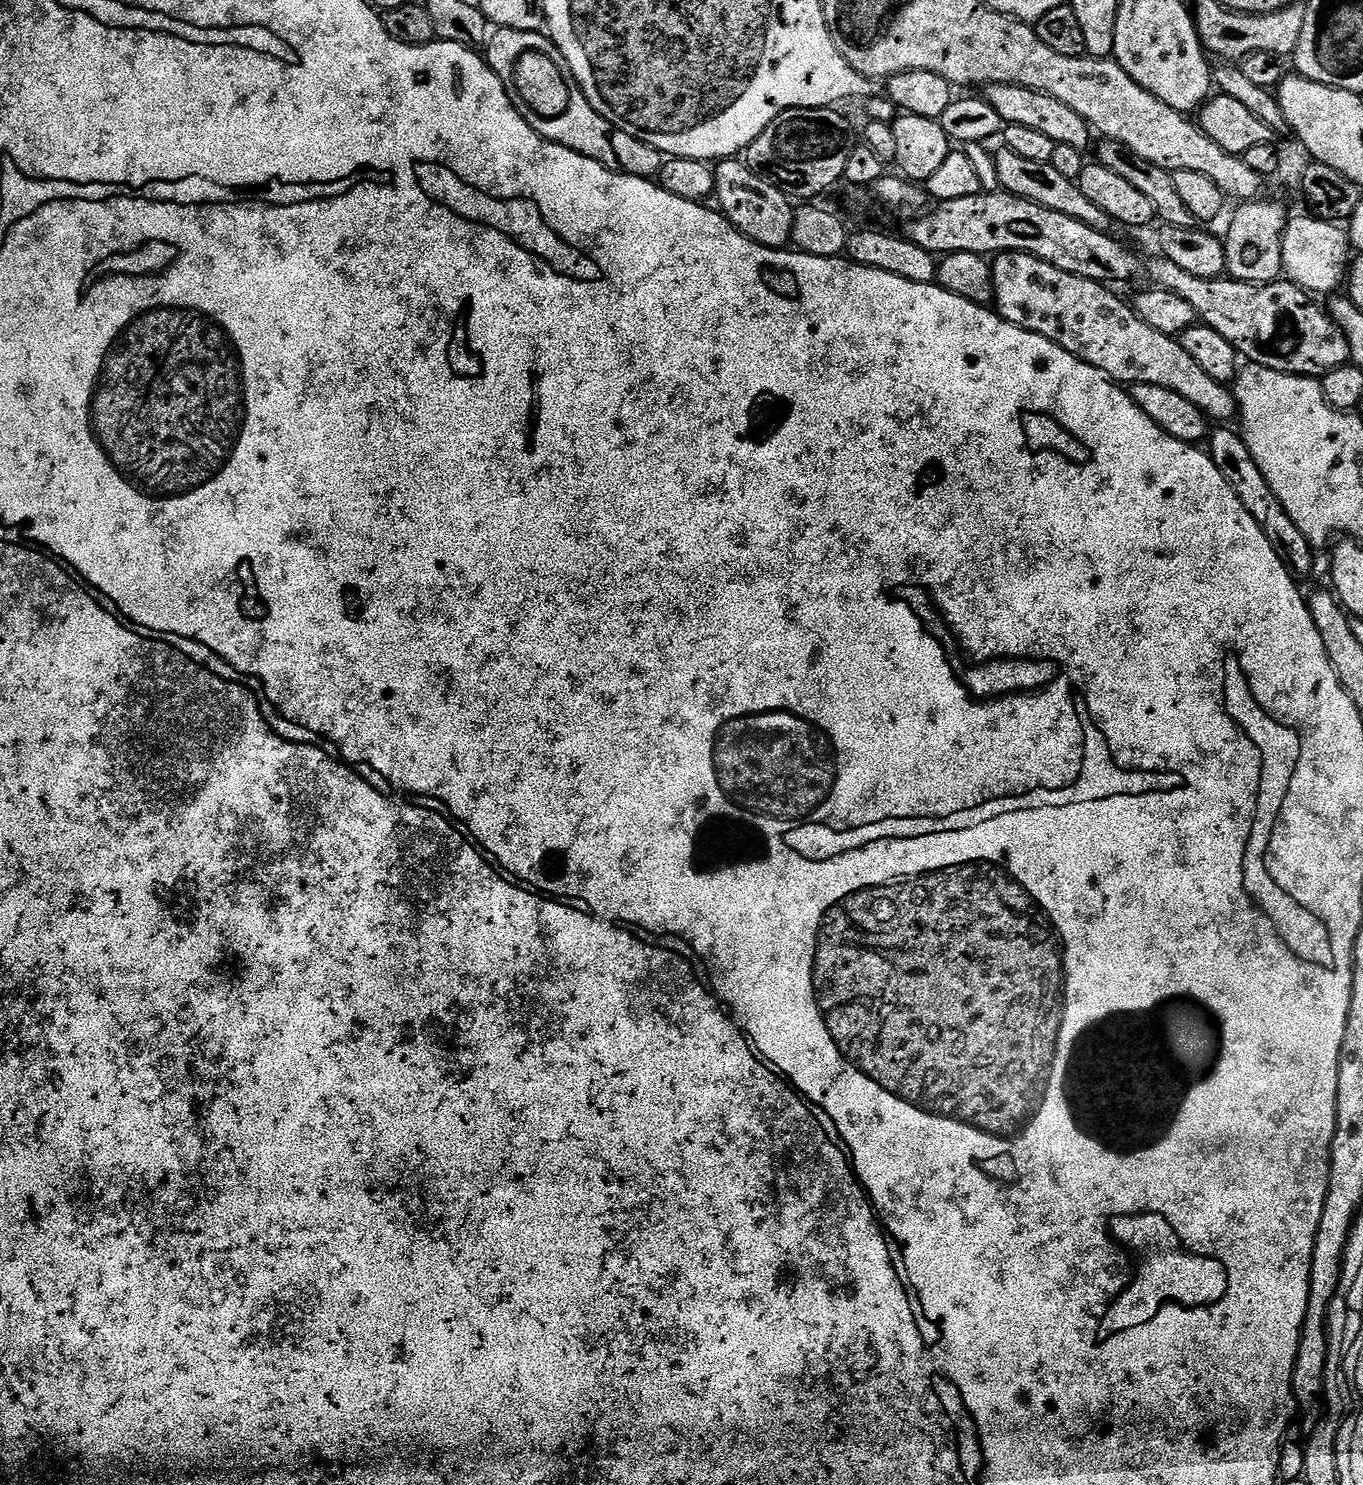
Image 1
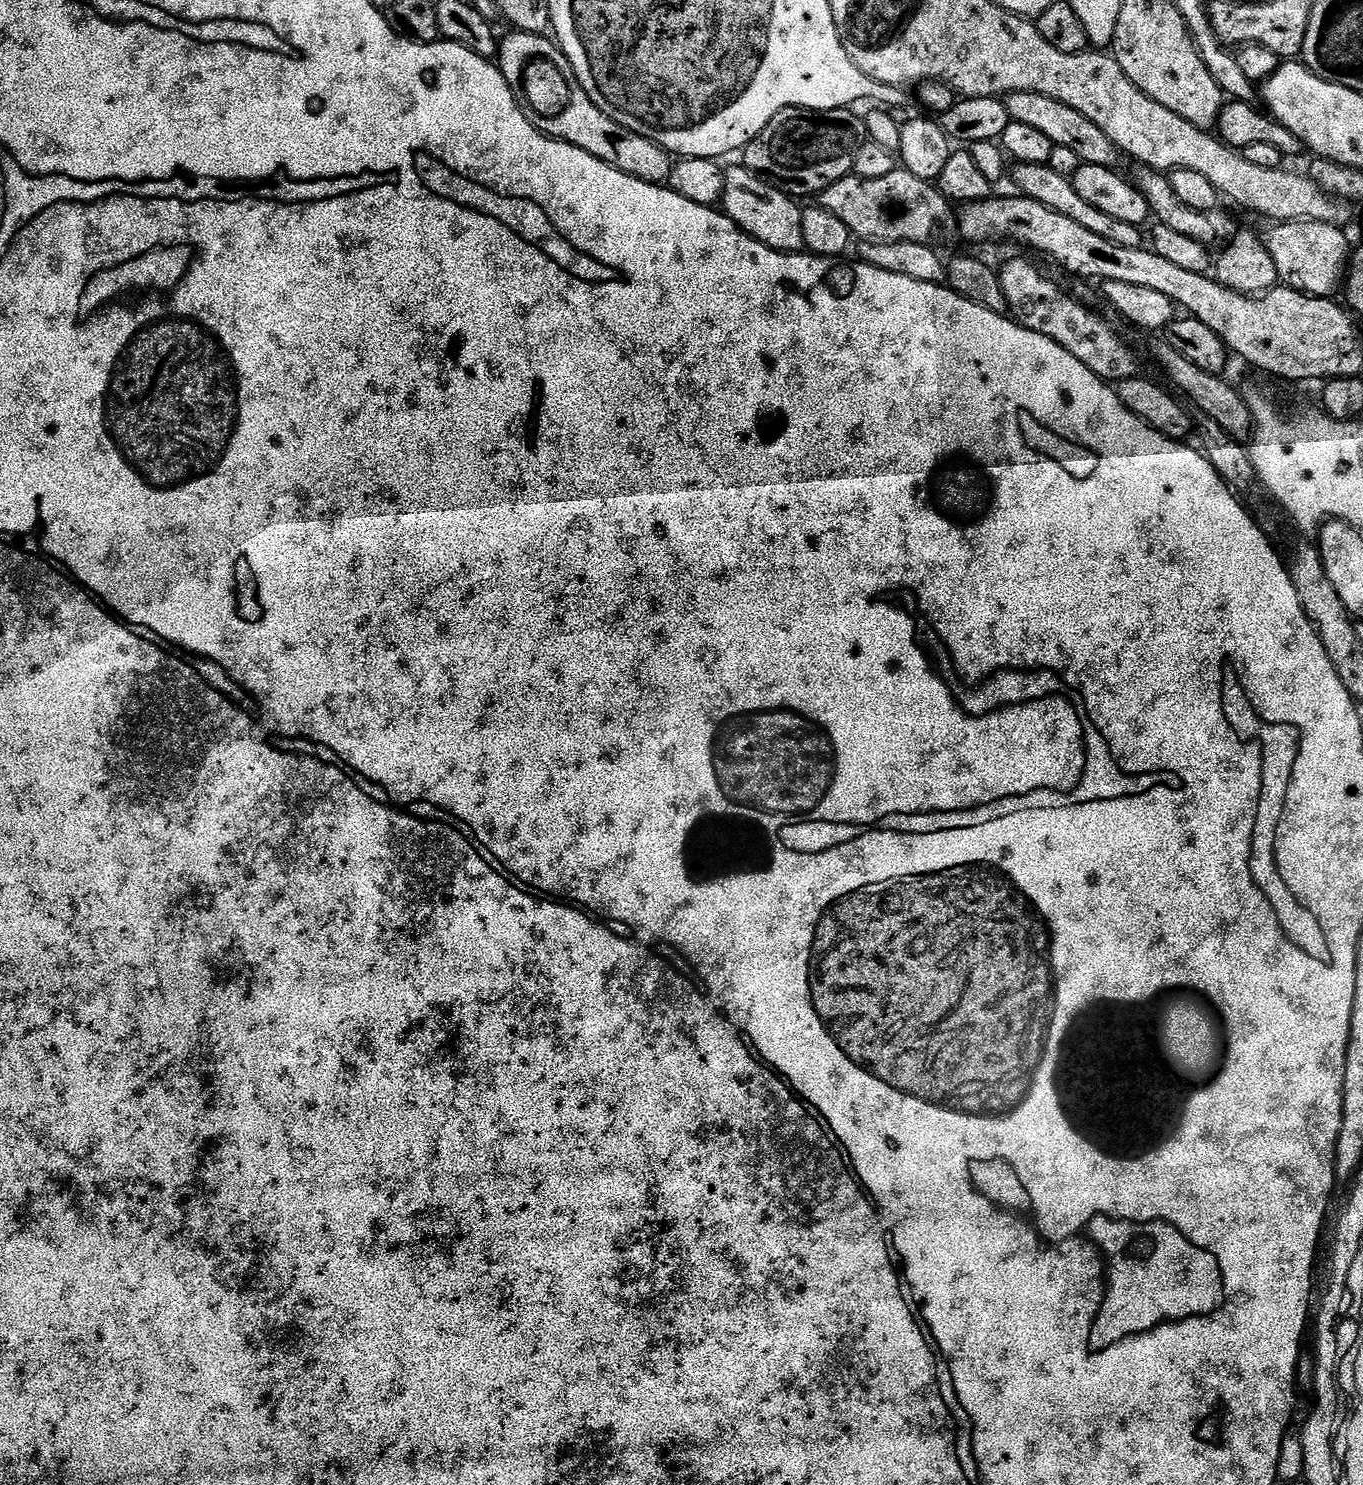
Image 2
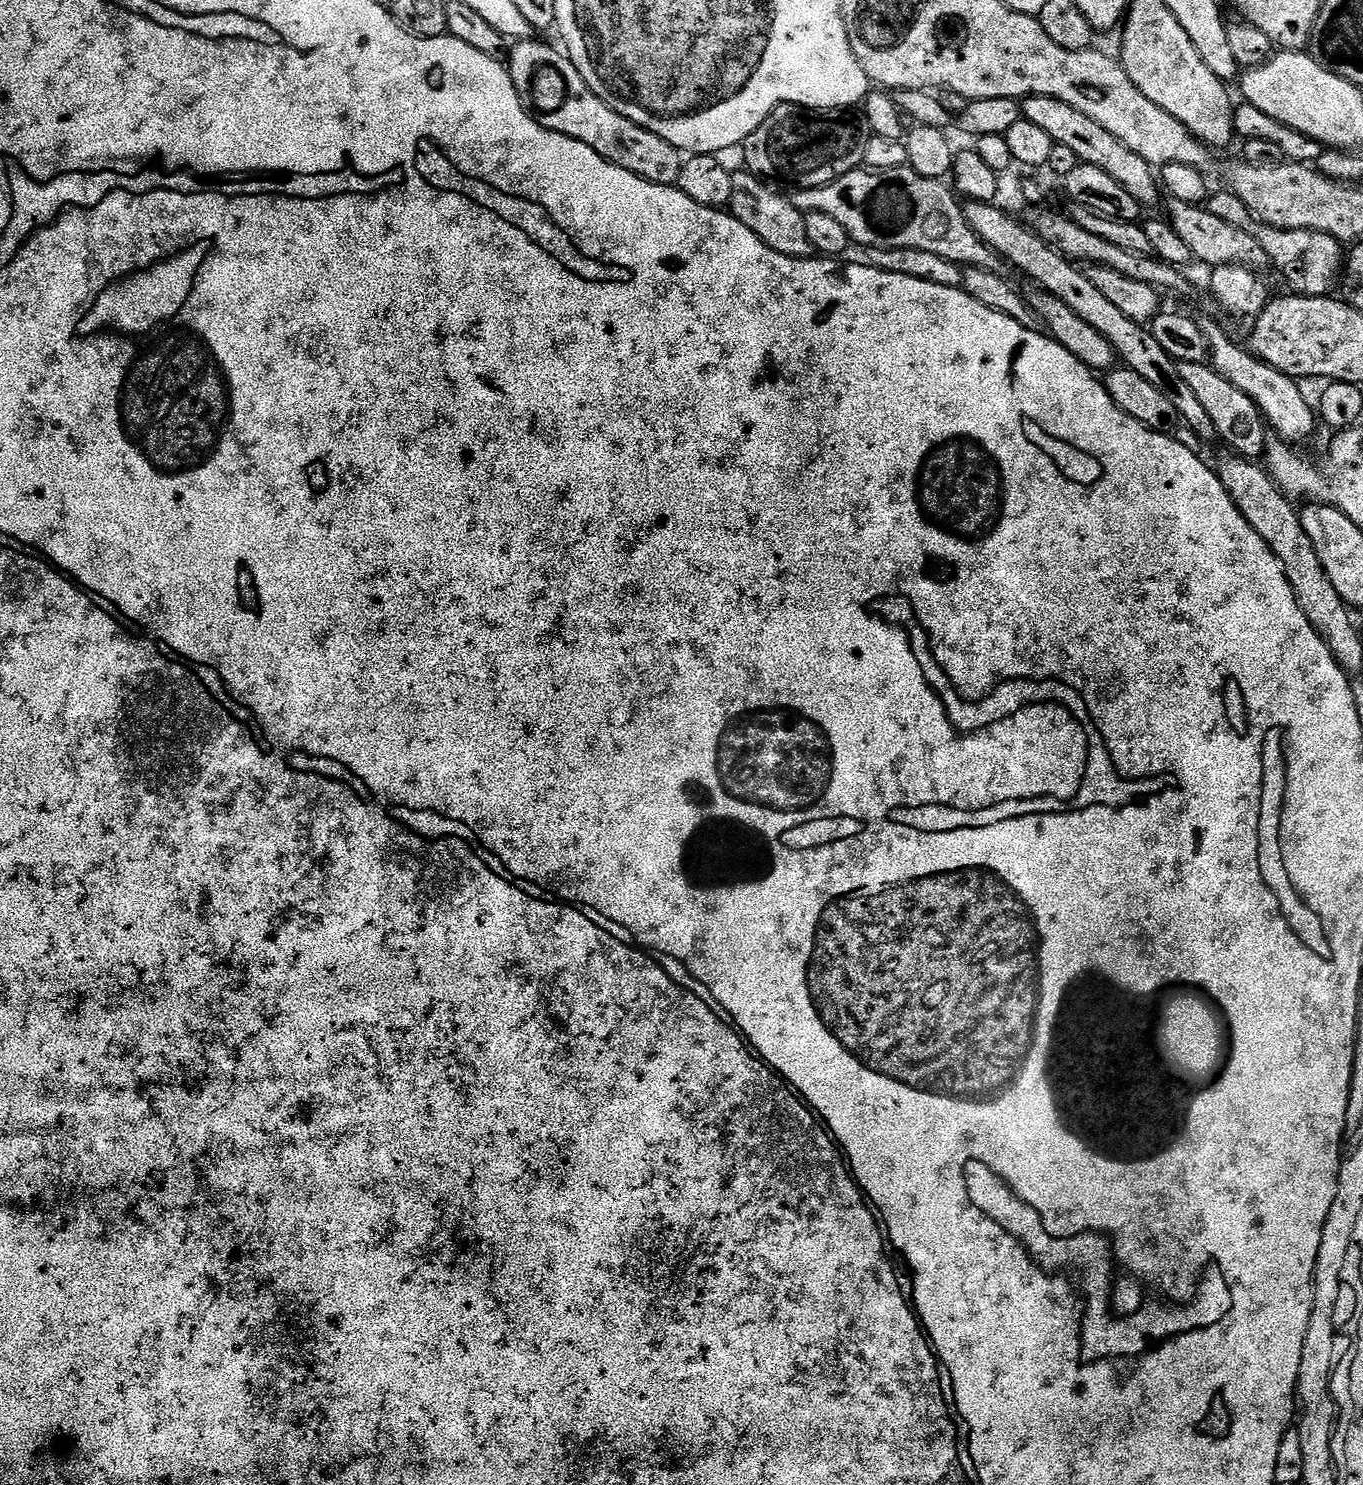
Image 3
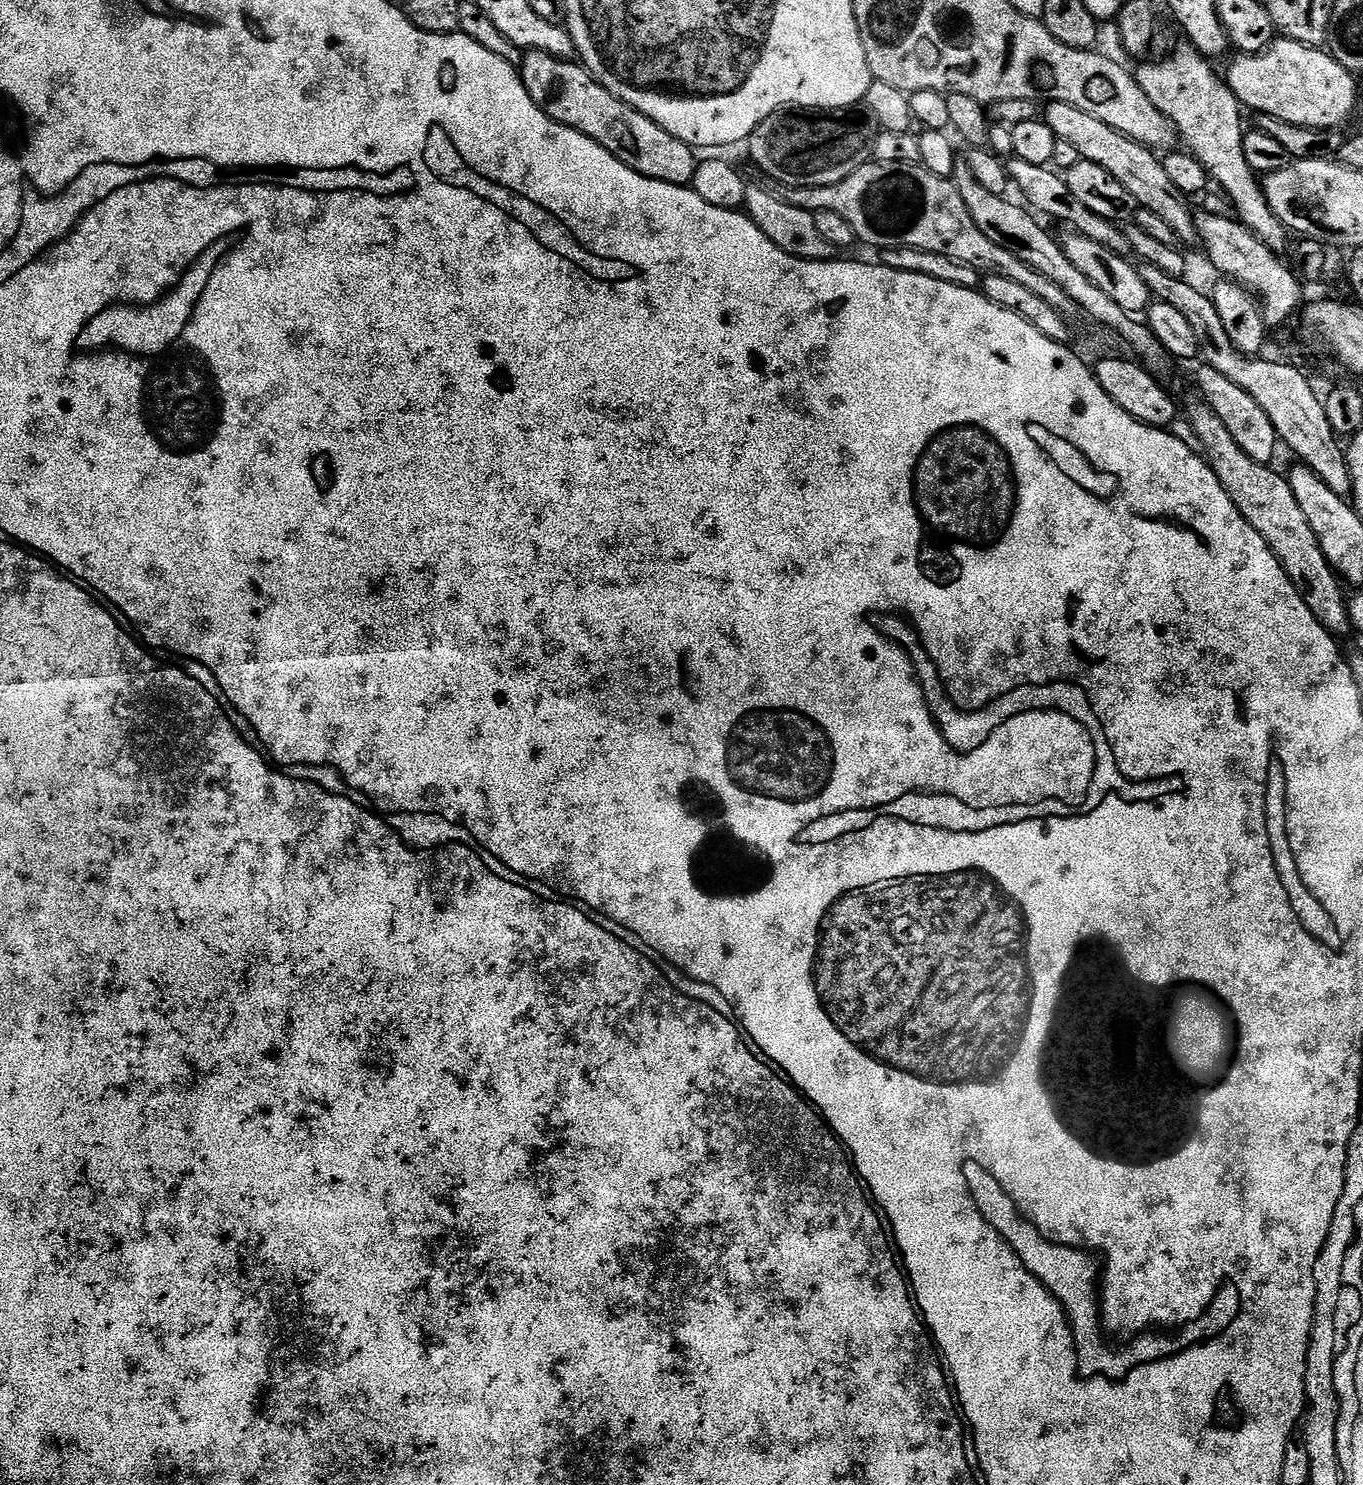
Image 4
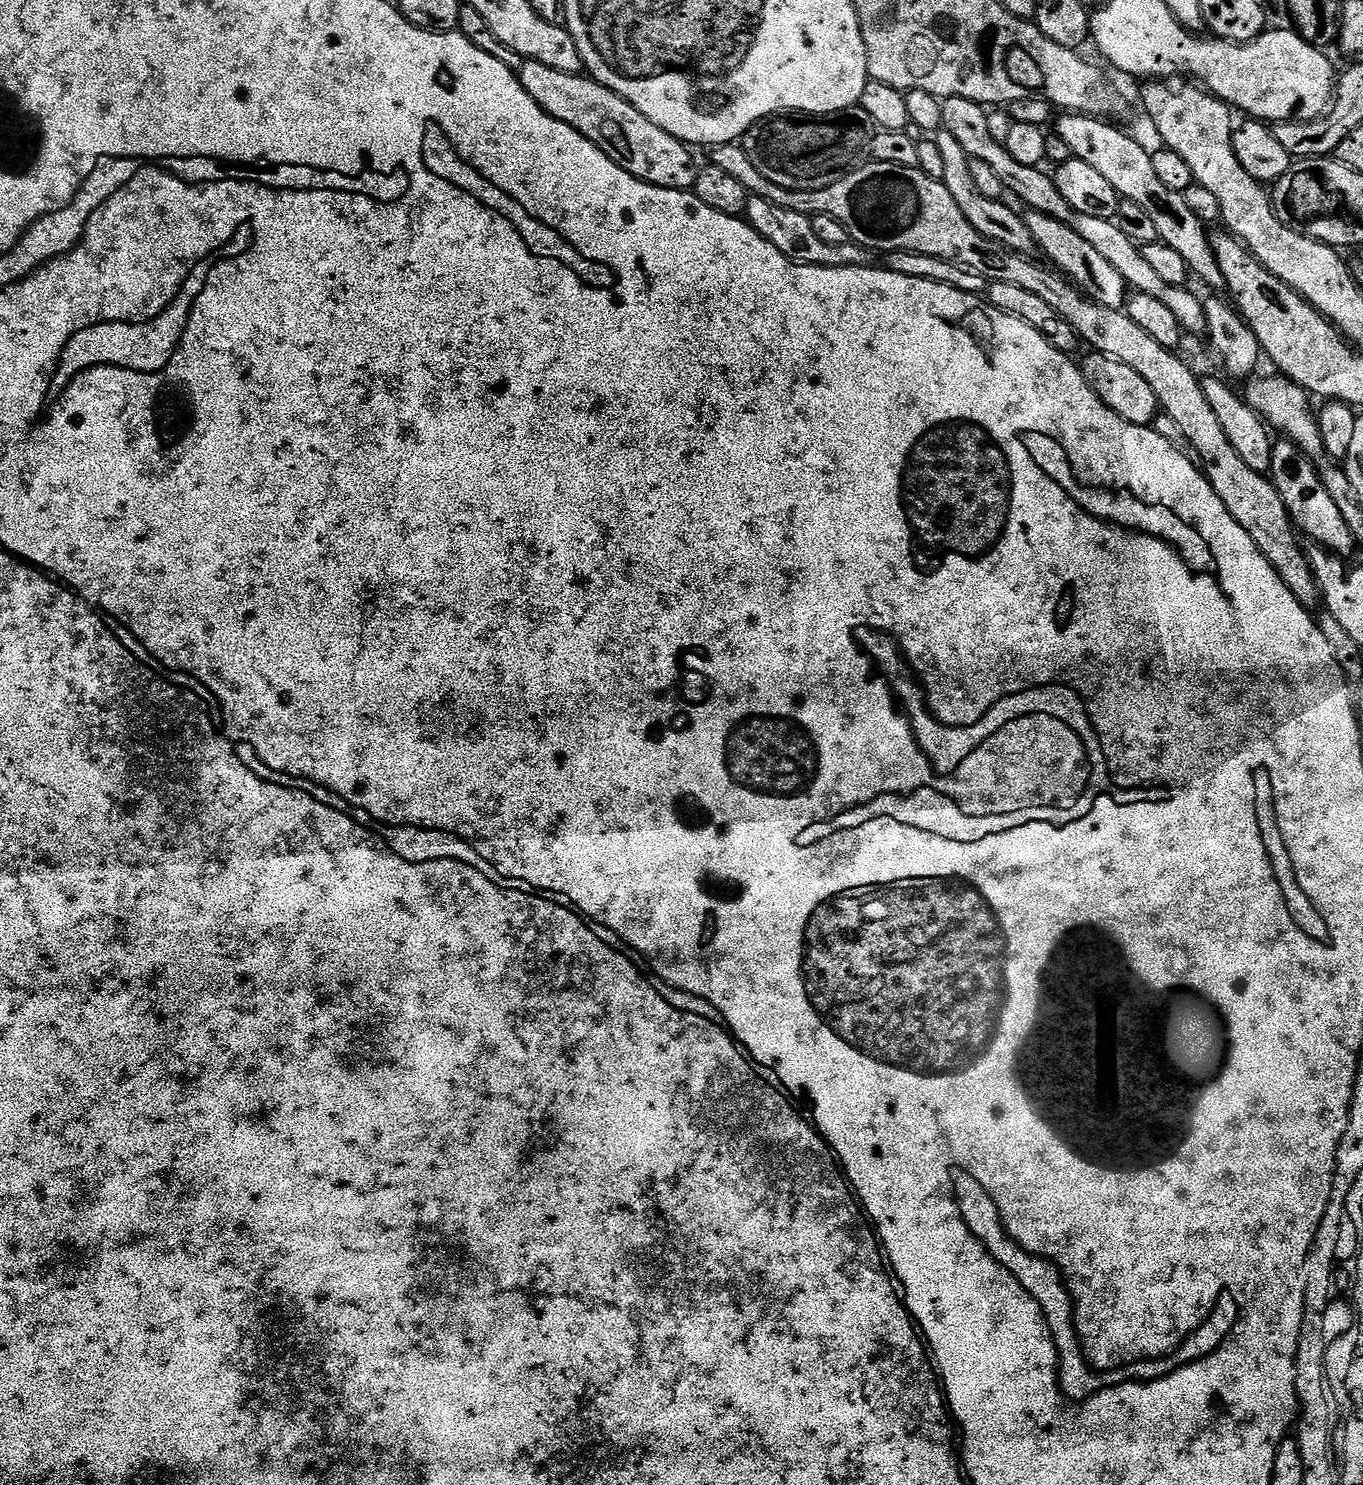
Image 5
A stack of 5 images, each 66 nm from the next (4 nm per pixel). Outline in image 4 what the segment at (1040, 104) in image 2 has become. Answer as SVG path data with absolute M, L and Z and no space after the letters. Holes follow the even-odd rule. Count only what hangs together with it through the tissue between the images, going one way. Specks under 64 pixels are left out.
M1052 102L1047 107L1045 112L1043 109L1042 120L1059 143L1069 144L1080 155L1081 160L1089 160L1092 164L1102 166L1102 170L1110 173L1131 199L1133 196L1140 203L1139 207L1143 211L1158 214L1158 218L1165 220L1173 233L1184 232L1187 228L1189 231L1190 216L1188 220L1188 208L1183 204L1185 201L1169 184L1163 163L1152 157L1155 155L1151 149L1125 139L1120 132L1074 106Z

